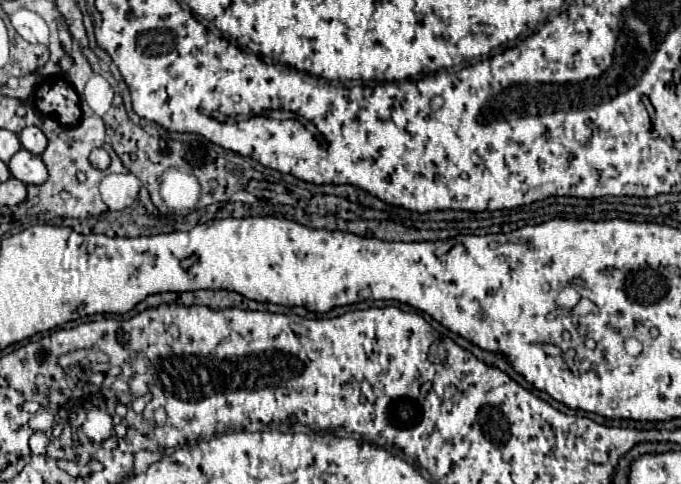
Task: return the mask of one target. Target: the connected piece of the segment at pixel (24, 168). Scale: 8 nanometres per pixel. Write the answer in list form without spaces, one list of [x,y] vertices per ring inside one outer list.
[[[27,149],[17,151],[7,165],[9,165],[11,175],[13,175],[15,179],[21,179],[21,181],[27,183],[27,185],[45,183],[47,177],[49,177],[49,175],[47,175],[47,167],[45,167],[45,163],[41,161],[41,157],[29,153]]]

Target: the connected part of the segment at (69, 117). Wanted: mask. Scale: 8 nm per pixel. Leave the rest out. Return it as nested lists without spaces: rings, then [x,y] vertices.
[[[58,81],[46,89],[45,85],[38,87],[35,91],[34,104],[44,116],[53,117],[63,126],[76,125],[82,116],[79,96],[67,81]]]

